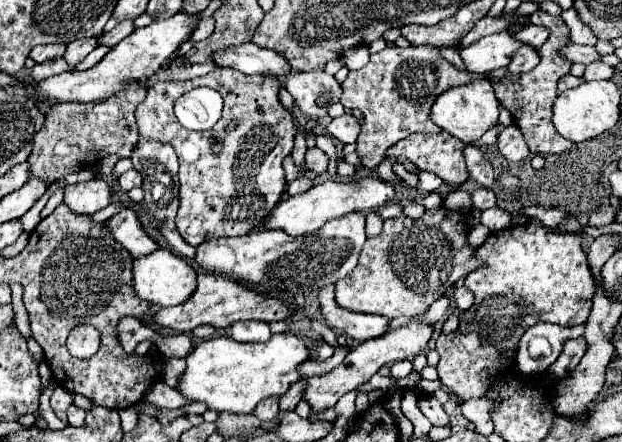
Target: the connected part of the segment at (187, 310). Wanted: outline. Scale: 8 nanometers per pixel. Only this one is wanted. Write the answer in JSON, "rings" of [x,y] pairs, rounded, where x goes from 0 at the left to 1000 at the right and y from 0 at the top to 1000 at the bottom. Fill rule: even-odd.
{"rings":[[[318,620],[318,647],[305,665],[305,674],[299,683],[286,688],[286,692],[257,697],[251,710],[244,710],[244,724],[257,742],[273,742],[273,747],[283,747],[283,751],[305,751],[305,747],[312,747],[315,738],[325,738],[325,733],[338,733],[344,742],[363,742],[363,738],[373,738],[383,724],[437,729],[437,724],[457,724],[460,715],[466,715],[463,683],[453,683],[447,674],[418,670],[418,665],[386,647],[379,633],[370,633],[370,629],[360,629],[360,624]]]}

